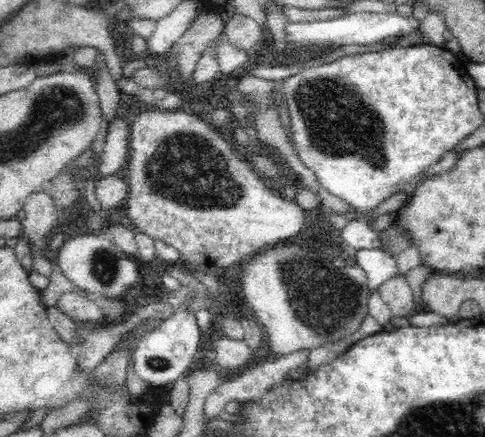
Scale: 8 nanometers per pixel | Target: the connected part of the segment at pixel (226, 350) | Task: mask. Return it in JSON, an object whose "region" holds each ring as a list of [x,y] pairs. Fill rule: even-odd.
{"region":[[[225,337],[211,342],[209,350],[213,351],[218,369],[244,367],[253,355],[245,340],[239,341]]]}

